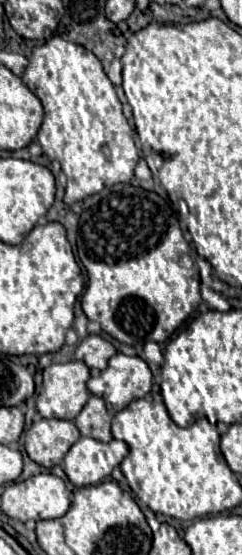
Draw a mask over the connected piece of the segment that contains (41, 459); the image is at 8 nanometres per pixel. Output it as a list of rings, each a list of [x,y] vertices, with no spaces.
[[[41,419],[25,433],[25,451],[37,465],[51,469],[63,461],[79,437],[79,429],[73,421]]]

